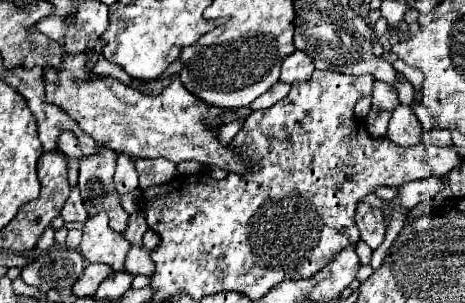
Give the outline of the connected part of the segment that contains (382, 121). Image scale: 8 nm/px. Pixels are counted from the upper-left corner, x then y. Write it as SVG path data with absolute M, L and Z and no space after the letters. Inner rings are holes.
M370 112L370 114L364 118L364 124L366 124L368 134L370 134L372 138L382 138L382 136L386 136L388 120L390 120L390 112Z

